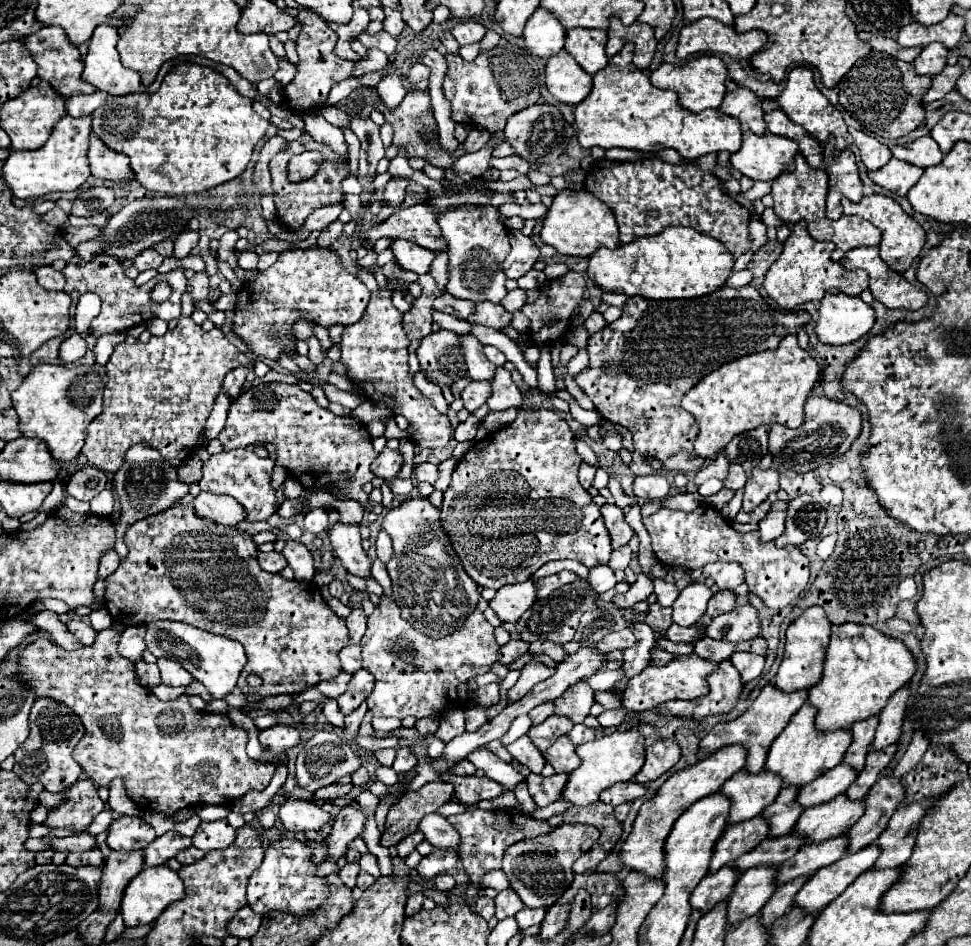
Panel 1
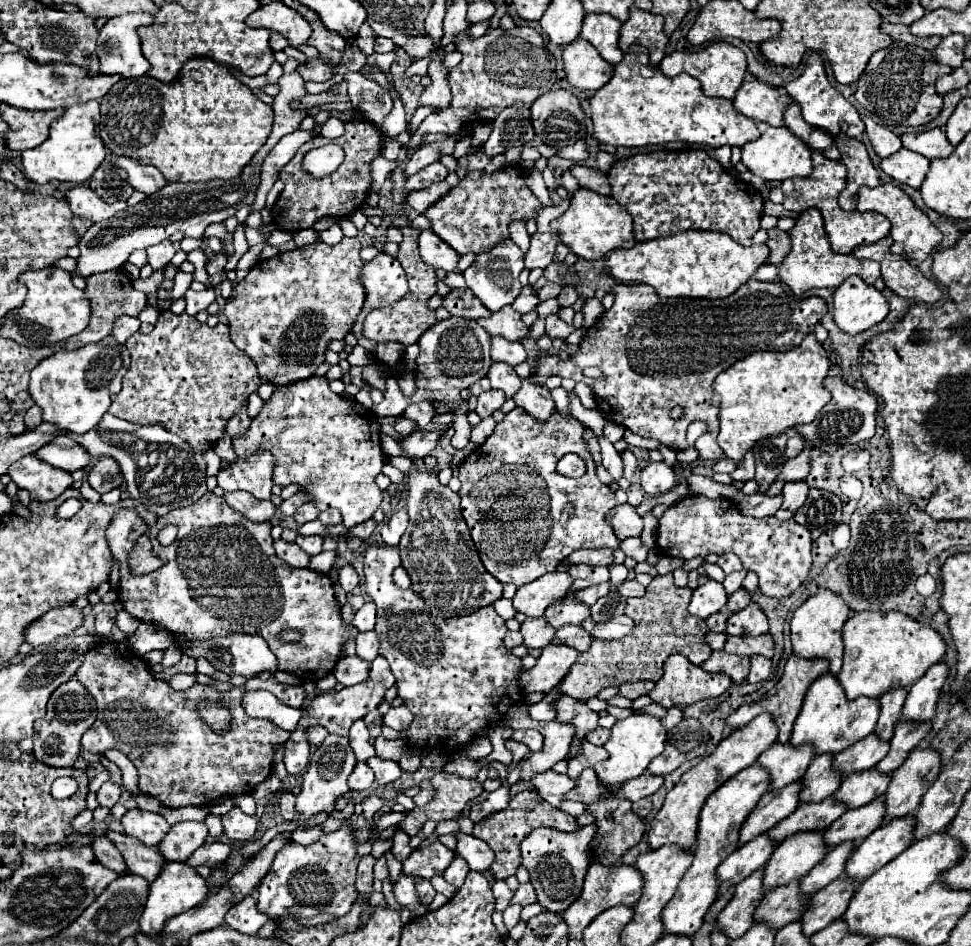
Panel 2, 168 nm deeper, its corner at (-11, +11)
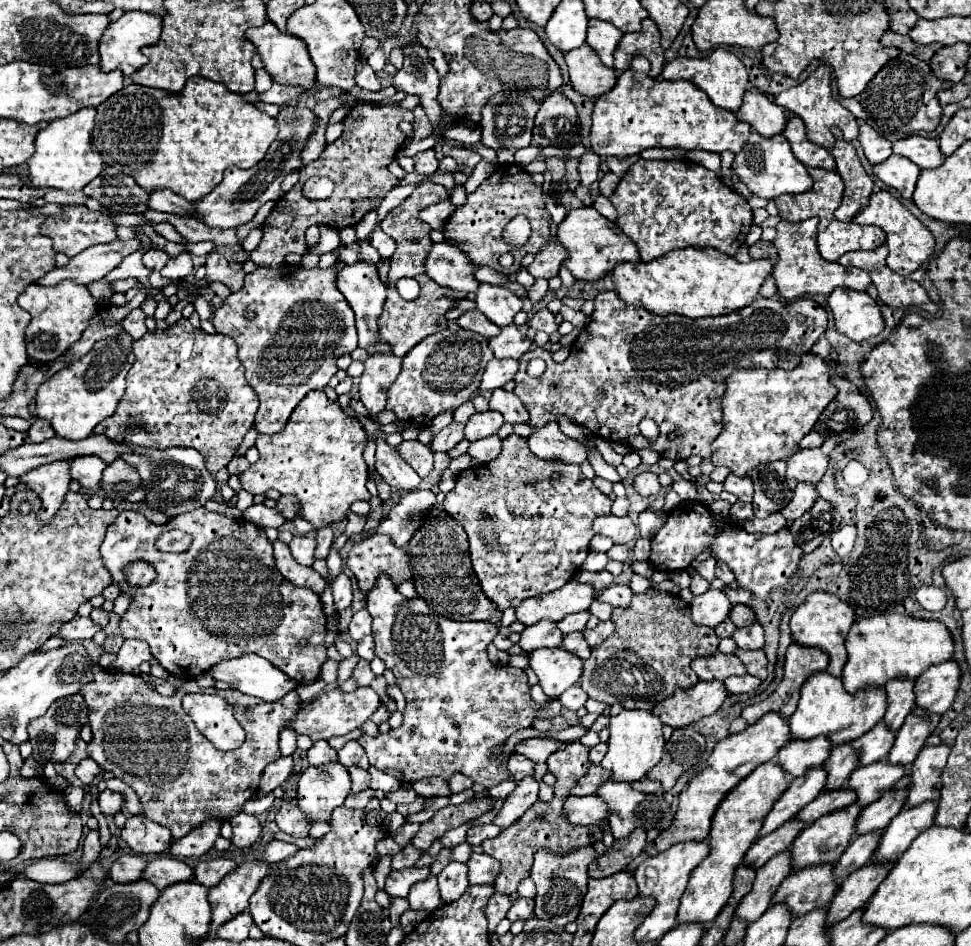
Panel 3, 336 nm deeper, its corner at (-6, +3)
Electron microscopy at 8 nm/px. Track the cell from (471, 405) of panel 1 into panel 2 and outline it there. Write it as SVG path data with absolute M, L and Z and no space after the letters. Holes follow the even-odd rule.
M501 391L481 393L481 395L477 397L477 409L475 409L475 413L477 413L481 419L485 419L485 417L493 415L497 409L501 409L501 405L503 405L505 401L507 401L507 399L505 399L505 393L501 393Z

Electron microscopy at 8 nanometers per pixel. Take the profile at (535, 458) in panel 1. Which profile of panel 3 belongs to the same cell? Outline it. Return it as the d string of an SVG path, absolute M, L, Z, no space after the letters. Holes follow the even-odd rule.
M516 433L502 439L500 455L488 465L484 463L462 471L456 477L456 487L446 493L444 499L446 513L456 517L468 533L470 559L474 573L480 579L482 591L500 609L518 607L528 597L548 593L568 583L574 577L572 569L576 573L588 555L588 545L594 537L594 519L610 515L610 507L610 497L596 489L592 481L582 475L580 465L540 459L528 449L526 439ZM552 473L562 475L558 483L552 483Z

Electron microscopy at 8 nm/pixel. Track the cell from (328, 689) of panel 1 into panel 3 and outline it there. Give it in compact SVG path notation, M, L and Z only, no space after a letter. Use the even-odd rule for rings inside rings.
M360 659L358 661L358 665L354 667L354 671L352 671L352 679L358 683L358 687L368 687L370 683L372 683L372 679L374 679L376 675L370 671L370 665L368 665L368 661L364 661L364 659Z

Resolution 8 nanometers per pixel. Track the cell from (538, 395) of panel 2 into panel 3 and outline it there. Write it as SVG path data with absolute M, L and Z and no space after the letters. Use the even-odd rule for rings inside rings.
M548 421L544 427L532 427L532 435L528 437L530 451L542 459L560 459L564 463L584 463L586 461L586 447L570 437L566 437L556 421Z

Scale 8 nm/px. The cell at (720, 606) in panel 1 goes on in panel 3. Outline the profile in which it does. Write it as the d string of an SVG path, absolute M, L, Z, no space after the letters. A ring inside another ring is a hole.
M734 605L732 611L730 611L730 621L736 625L736 627L744 627L744 625L752 625L754 623L754 613L748 605Z

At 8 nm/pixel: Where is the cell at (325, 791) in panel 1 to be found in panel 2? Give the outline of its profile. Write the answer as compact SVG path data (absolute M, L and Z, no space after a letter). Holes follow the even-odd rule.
M359 761L357 769L353 769L353 773L349 777L349 787L351 787L351 791L369 791L369 789L373 789L373 781L375 781L373 769L369 769L369 765L365 761Z

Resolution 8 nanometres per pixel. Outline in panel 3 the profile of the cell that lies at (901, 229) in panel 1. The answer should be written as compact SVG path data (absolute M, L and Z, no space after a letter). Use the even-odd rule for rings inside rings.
M878 191L870 195L868 205L854 217L854 223L872 223L878 225L880 229L884 229L884 233L888 235L888 249L890 255L886 259L888 267L900 275L910 275L914 273L932 253L934 253L934 237L932 233L888 191Z

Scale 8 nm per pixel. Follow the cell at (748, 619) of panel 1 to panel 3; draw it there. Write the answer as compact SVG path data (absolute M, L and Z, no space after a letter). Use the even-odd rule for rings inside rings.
M754 621L748 627L738 627L732 633L732 639L742 649L762 649L764 647L764 629L758 621Z

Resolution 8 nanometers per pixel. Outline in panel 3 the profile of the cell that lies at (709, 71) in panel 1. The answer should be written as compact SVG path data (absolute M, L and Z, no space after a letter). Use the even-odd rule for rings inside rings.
M716 49L708 57L702 57L702 59L676 57L674 61L664 65L662 79L666 79L666 81L676 81L676 79L692 81L696 87L700 87L710 97L710 101L716 107L722 107L728 111L736 111L742 105L742 95L748 85L748 73L746 73L746 67L742 65L742 61L724 49Z

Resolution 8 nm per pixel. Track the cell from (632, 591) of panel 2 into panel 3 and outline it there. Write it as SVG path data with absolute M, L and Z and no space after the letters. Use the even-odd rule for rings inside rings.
M610 585L598 595L598 599L614 607L628 607L632 601L632 589L628 585Z

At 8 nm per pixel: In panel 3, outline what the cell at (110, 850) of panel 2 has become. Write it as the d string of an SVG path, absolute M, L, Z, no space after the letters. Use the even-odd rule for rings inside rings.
M122 855L110 865L110 879L114 883L132 883L136 879L142 879L142 869L146 865L144 855Z

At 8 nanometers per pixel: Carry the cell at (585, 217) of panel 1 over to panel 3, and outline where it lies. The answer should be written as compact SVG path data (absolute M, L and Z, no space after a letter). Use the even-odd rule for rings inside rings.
M580 207L580 209L570 209L564 221L558 225L556 233L558 241L564 243L568 249L568 259L564 261L564 267L574 275L574 279L600 279L608 275L616 263L622 261L638 261L636 245L628 241L606 217L602 217L594 207Z

